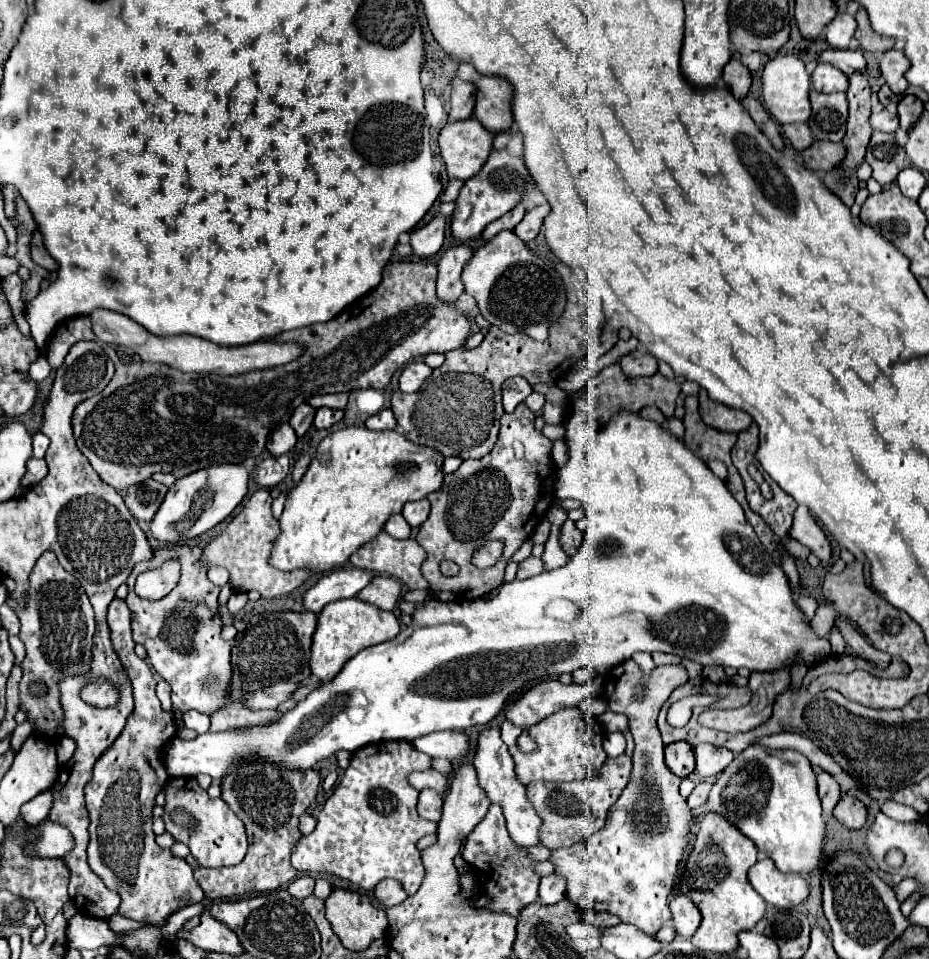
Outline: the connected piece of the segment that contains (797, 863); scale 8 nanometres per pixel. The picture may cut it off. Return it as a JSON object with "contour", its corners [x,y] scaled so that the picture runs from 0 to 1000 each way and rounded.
{"contour":[[[818,776],[805,778],[786,795],[781,805],[775,805],[764,826],[764,834],[751,843],[751,851],[762,845],[777,849],[805,872],[816,886],[827,888],[840,909],[870,911],[881,905],[885,897],[889,859],[883,851],[878,807],[861,784],[829,782]]]}

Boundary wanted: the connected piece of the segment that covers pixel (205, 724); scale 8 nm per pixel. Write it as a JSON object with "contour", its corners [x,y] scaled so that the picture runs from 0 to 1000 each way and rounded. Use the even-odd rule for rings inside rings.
{"contour":[[[198,742],[198,745],[196,745],[196,753],[200,755],[200,759],[211,761],[213,765],[224,763],[224,759],[226,759],[224,747],[222,747],[222,745],[215,745],[215,742]]]}

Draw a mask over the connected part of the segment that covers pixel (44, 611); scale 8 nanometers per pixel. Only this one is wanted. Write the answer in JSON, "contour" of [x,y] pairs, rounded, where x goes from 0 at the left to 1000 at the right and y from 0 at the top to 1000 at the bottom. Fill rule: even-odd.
{"contour":[[[47,576],[32,599],[32,624],[26,634],[19,634],[17,626],[9,630],[22,642],[22,667],[28,676],[28,686],[24,690],[24,711],[22,711],[22,732],[24,740],[30,742],[30,751],[37,751],[43,770],[65,770],[62,753],[67,749],[67,738],[62,730],[62,709],[75,703],[95,701],[99,663],[101,663],[101,638],[99,630],[84,609],[84,605],[73,599],[56,576]],[[32,713],[47,713],[52,719],[45,726],[37,726]],[[45,763],[45,765],[43,765]],[[52,765],[52,767],[47,767]],[[62,765],[62,767],[58,767]]]}

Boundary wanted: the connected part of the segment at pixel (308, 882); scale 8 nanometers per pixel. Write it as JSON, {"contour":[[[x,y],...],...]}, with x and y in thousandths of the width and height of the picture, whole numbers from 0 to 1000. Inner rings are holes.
{"contour":[[[323,913],[319,916],[312,924],[310,924],[310,930],[316,934],[316,936],[323,936],[327,938],[329,934],[334,934],[338,930],[338,922],[340,918],[336,913]]]}

